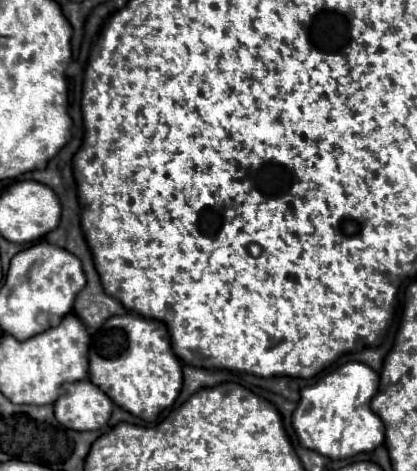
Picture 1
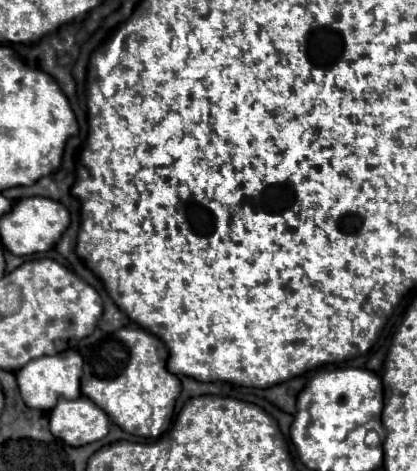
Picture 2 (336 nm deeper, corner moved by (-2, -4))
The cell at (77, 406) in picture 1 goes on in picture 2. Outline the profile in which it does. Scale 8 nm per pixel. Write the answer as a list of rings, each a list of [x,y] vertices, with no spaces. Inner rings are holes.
[[[60,400],[50,412],[50,430],[68,446],[84,446],[108,434],[110,420],[92,400]]]

